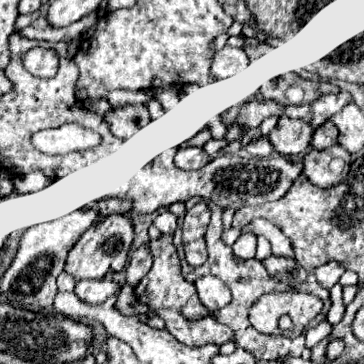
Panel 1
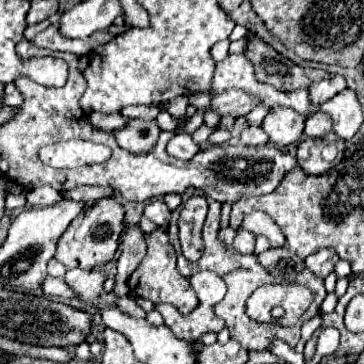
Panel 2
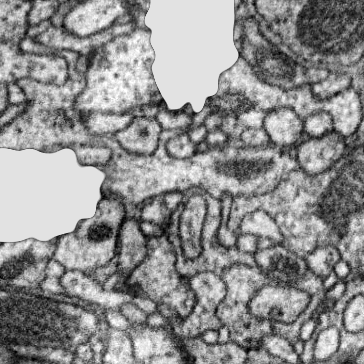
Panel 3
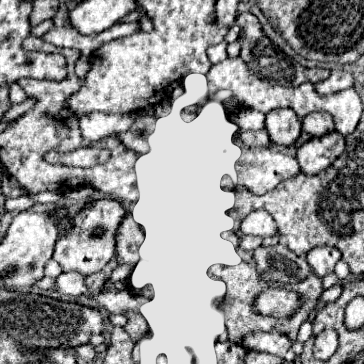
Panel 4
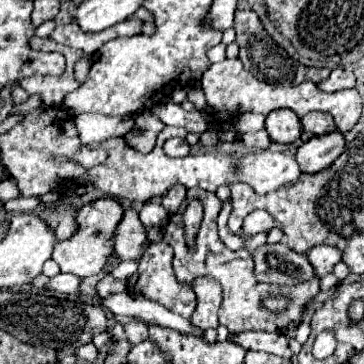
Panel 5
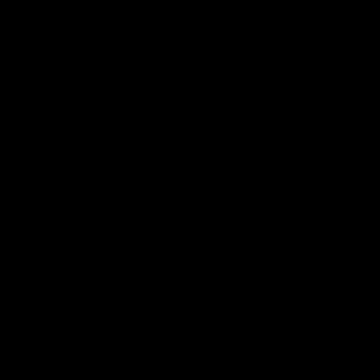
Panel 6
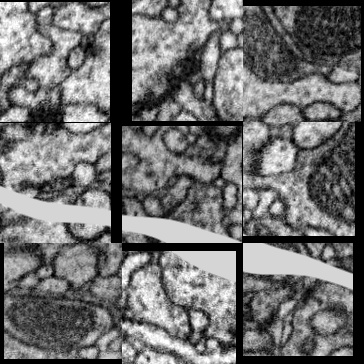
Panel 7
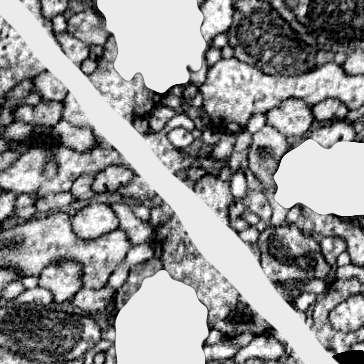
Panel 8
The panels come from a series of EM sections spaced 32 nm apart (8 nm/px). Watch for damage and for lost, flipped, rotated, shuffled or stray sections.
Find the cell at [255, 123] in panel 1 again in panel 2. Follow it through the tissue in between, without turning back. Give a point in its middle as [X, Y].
[231, 103]

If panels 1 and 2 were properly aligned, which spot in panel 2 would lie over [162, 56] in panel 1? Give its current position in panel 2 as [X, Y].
[172, 72]

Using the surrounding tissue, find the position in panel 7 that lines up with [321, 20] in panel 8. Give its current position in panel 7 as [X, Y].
[307, 33]

